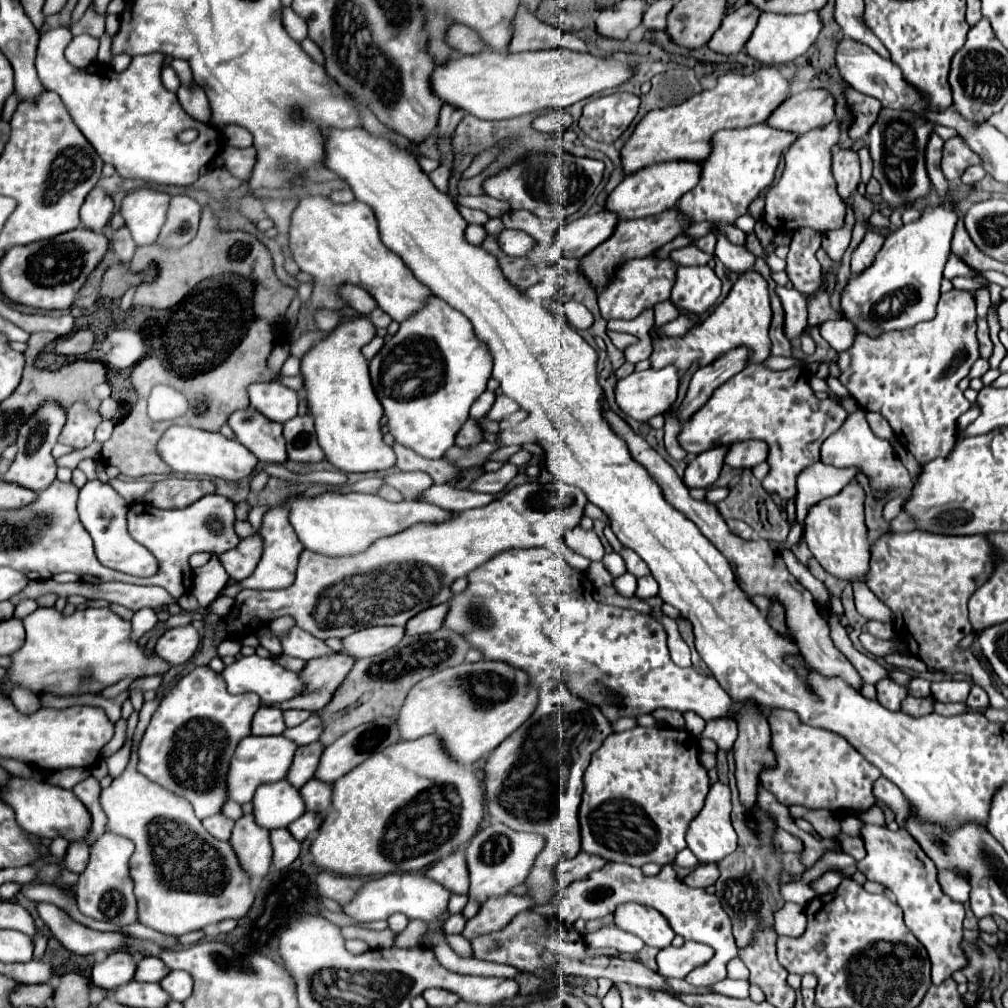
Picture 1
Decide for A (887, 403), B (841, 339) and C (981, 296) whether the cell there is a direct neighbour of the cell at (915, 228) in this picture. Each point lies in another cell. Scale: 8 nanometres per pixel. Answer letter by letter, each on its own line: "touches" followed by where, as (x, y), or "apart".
A: touches (906, 328)
B: touches (850, 323)
C: apart

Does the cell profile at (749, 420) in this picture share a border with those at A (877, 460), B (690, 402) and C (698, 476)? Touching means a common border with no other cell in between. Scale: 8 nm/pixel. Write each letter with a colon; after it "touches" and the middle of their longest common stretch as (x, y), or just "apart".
A: touches (829, 435)
B: touches (712, 392)
C: touches (711, 448)

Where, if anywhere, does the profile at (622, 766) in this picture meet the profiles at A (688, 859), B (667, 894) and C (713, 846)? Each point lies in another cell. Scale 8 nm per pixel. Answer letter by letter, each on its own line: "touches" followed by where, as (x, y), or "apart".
A: touches (678, 854)
B: touches (625, 862)
C: touches (695, 816)

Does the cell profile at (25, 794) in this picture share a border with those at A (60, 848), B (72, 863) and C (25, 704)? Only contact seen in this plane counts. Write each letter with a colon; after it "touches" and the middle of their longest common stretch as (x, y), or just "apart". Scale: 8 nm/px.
A: touches (60, 837)
B: touches (77, 841)
C: apart

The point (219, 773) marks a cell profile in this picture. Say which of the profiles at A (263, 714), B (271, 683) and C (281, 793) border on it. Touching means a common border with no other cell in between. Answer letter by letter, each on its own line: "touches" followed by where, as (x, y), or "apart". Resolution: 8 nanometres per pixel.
A: touches (252, 718)
B: touches (239, 693)
C: apart

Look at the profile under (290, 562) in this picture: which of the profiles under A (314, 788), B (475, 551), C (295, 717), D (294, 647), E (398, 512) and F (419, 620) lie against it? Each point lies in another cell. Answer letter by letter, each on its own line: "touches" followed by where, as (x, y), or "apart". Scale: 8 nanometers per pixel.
A: apart
B: touches (275, 589)
C: apart
D: apart
E: touches (294, 529)
F: apart

